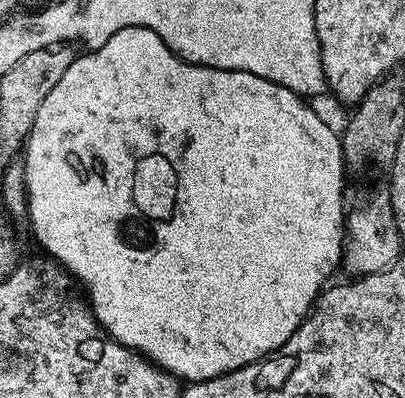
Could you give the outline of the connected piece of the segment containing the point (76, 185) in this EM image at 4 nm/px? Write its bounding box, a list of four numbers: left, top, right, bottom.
[21,26,345,380]

